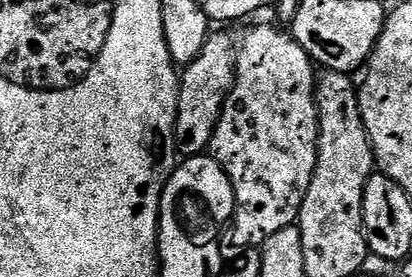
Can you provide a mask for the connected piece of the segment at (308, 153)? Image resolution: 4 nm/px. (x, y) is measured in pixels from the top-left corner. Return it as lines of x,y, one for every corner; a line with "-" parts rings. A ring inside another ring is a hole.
273,26
252,28
237,44
234,84
208,148
209,154
229,177
234,190
232,228
234,243
241,249
261,248
272,233
297,224
318,156
318,102
314,96
316,64
294,40
293,34
286,32
285,35
281,26

